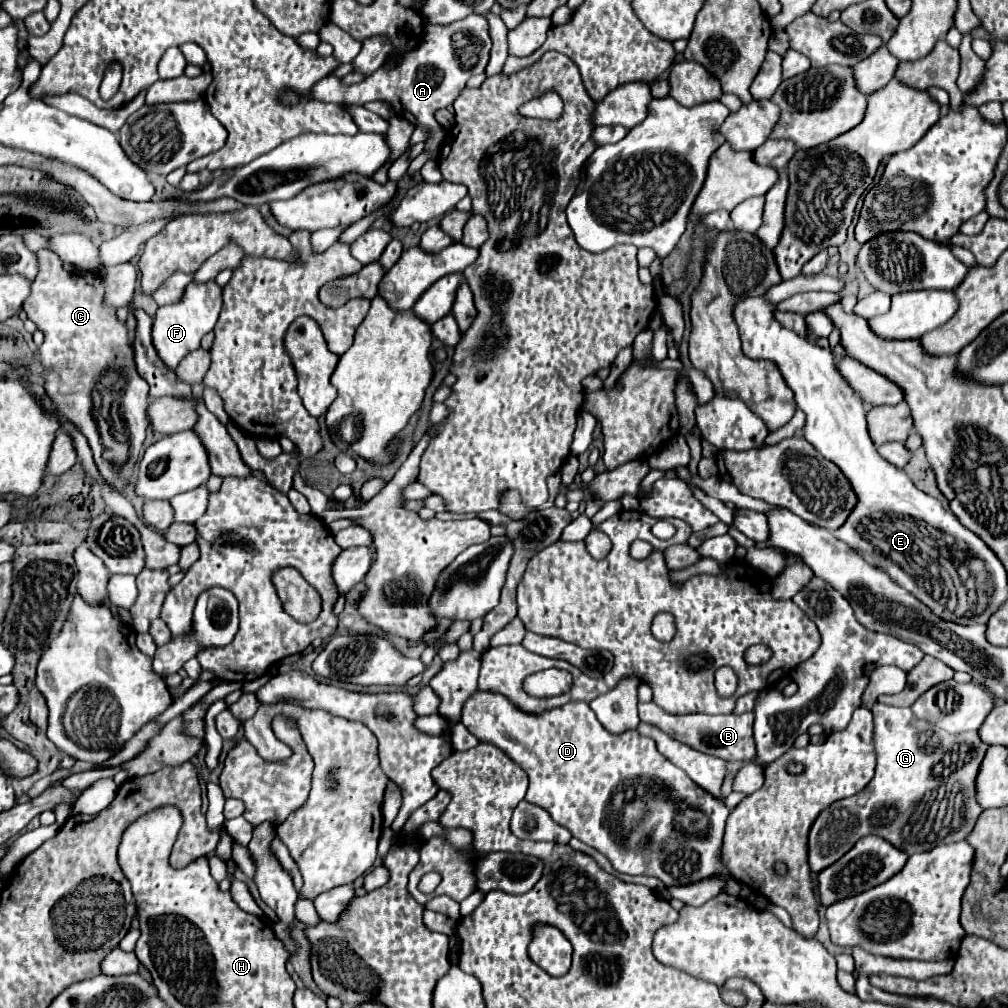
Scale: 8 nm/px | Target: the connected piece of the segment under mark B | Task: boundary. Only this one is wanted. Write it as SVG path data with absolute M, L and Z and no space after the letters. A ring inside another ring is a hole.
M654 702L638 703L638 714L641 722L648 722L658 726L662 732L672 736L674 740L680 740L704 754L718 756L726 762L734 760L750 760L752 754L756 752L756 742L752 736L752 712L734 716L710 716L710 714L684 714L684 716L674 716L664 712L660 706Z

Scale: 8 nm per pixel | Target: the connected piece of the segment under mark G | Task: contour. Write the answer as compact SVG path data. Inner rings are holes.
M878 702L872 706L872 714L876 774L860 794L832 802L816 818L808 836L808 864L812 874L842 858L868 834L884 838L908 856L964 840L982 812L974 798L974 776L988 746L980 742L976 732L954 736L914 718L910 708L894 708ZM900 826L904 826L904 842L900 842Z

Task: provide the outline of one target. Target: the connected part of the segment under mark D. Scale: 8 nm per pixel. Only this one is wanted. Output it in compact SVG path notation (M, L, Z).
M476 690L464 702L462 724L480 742L498 746L528 774L530 790L526 794L526 800L548 810L550 816L566 826L574 838L600 850L612 862L614 870L624 874L656 876L666 886L680 886L712 874L722 874L724 878L728 878L728 884L724 888L728 894L742 894L742 898L752 894L750 888L734 882L734 878L728 874L728 870L724 870L724 866L720 866L718 860L724 822L730 810L710 792L704 792L696 782L692 782L668 758L664 758L650 738L640 736L636 730L610 734L598 722L592 708L584 702L572 702L560 708L544 710L540 714L524 714L524 710L508 702L504 694L482 690Z

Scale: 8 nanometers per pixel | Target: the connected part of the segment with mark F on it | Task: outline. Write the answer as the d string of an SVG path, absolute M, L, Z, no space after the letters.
M214 280L204 282L204 284L190 282L186 286L184 298L178 304L158 308L158 312L154 316L154 324L152 324L152 344L154 344L160 360L170 370L174 370L186 354L200 348L202 336L214 328L220 308L222 308L222 288Z

